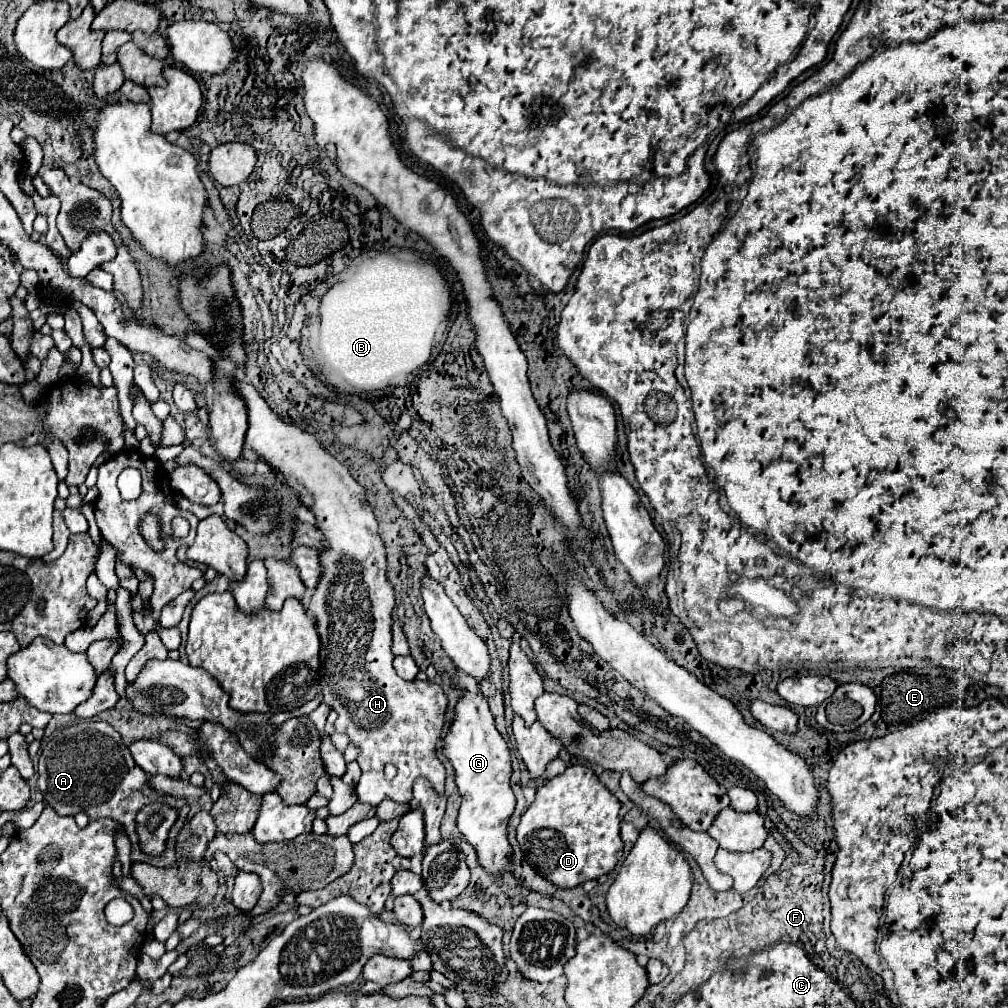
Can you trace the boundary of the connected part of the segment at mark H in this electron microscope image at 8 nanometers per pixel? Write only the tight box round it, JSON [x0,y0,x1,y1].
[234,382,446,806]

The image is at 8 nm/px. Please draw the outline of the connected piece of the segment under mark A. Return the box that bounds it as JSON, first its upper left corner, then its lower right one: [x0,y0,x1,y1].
[38,722,190,866]

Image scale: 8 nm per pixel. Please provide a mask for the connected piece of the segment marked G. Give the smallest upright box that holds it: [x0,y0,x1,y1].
[442,690,516,874]

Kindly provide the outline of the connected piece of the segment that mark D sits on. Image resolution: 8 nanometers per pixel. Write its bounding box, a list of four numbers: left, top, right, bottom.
[516,764,622,888]

